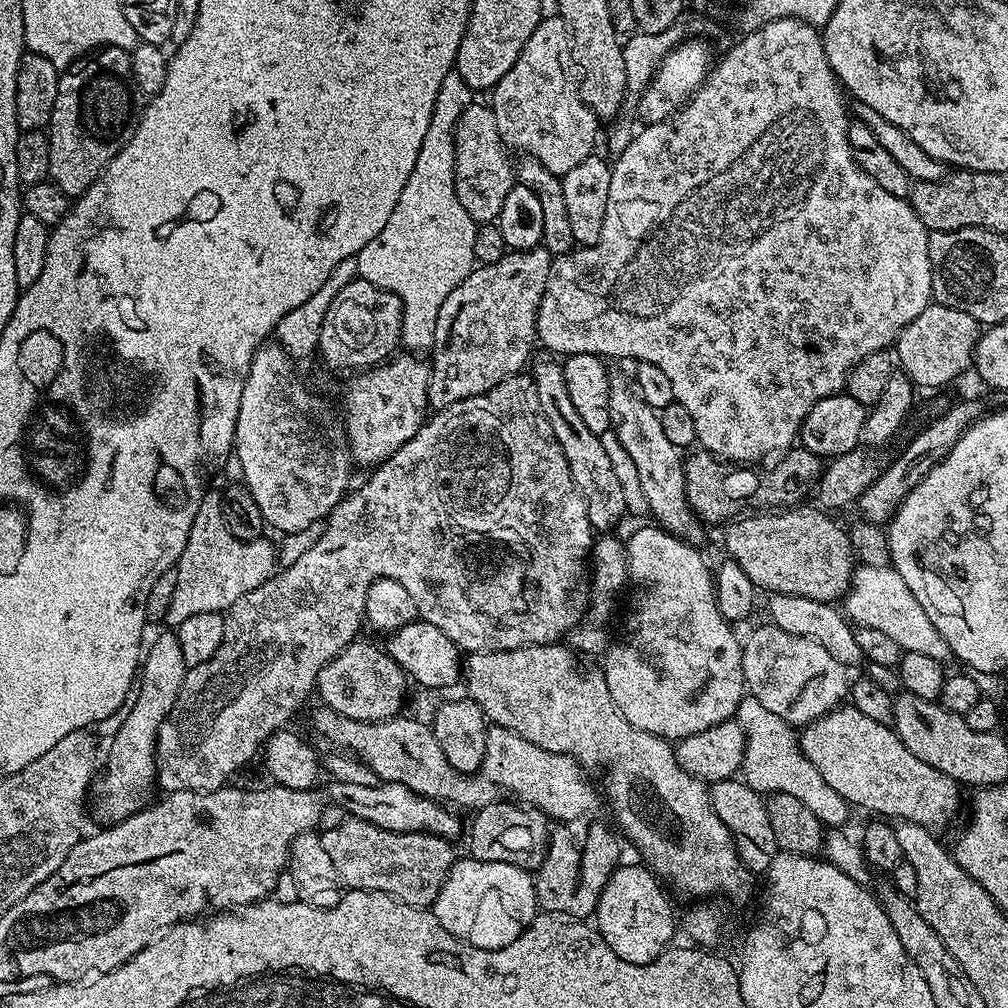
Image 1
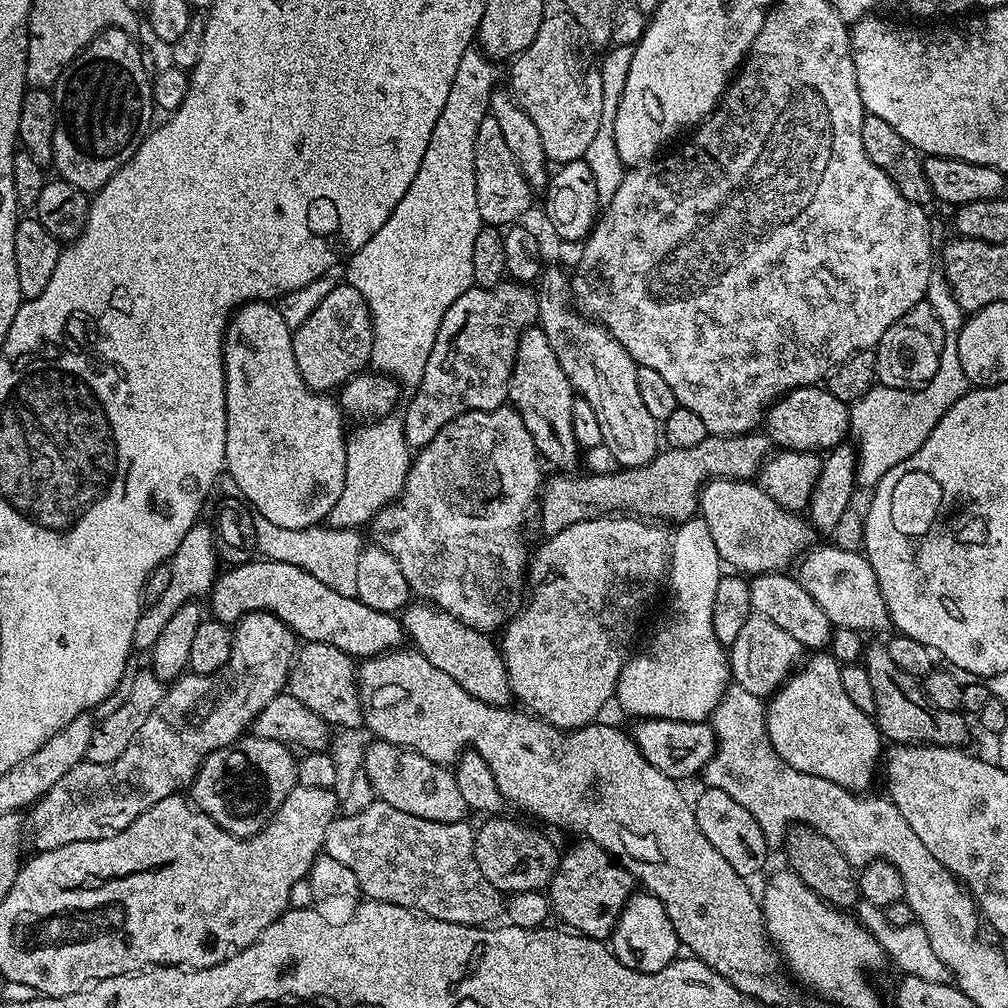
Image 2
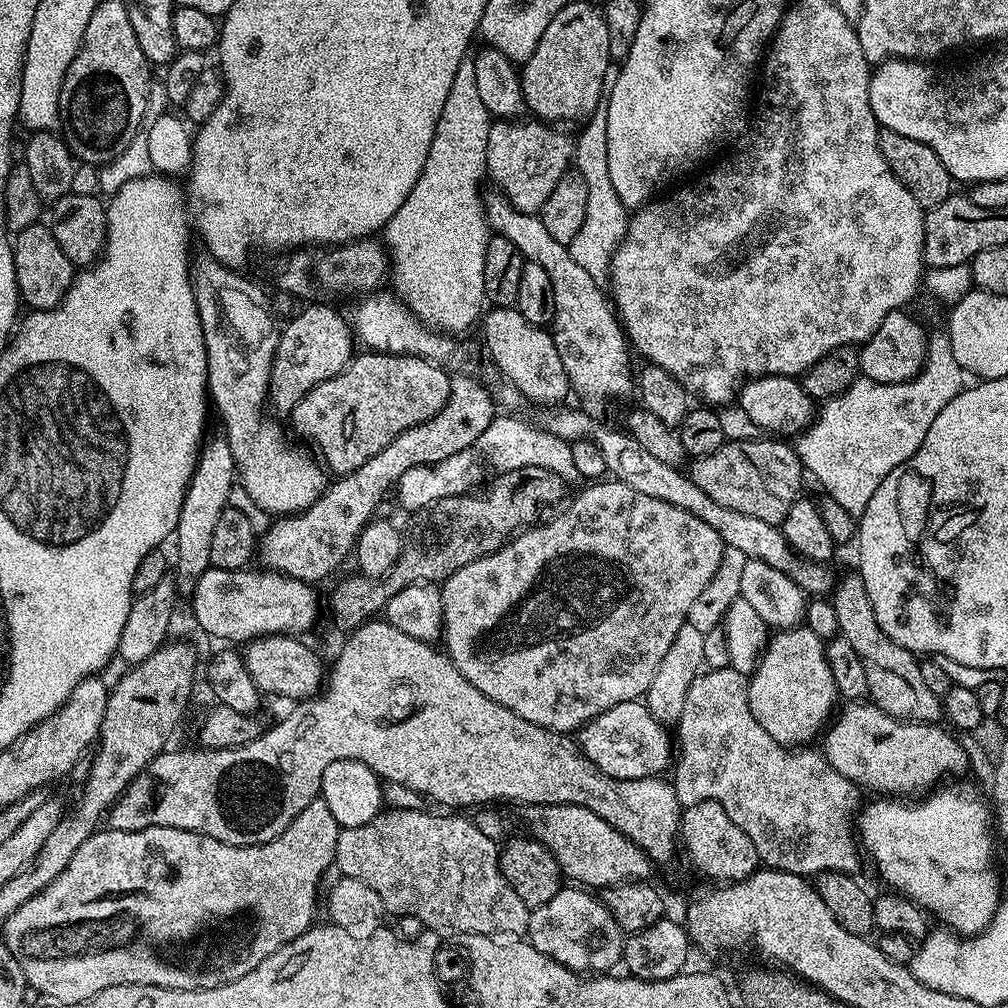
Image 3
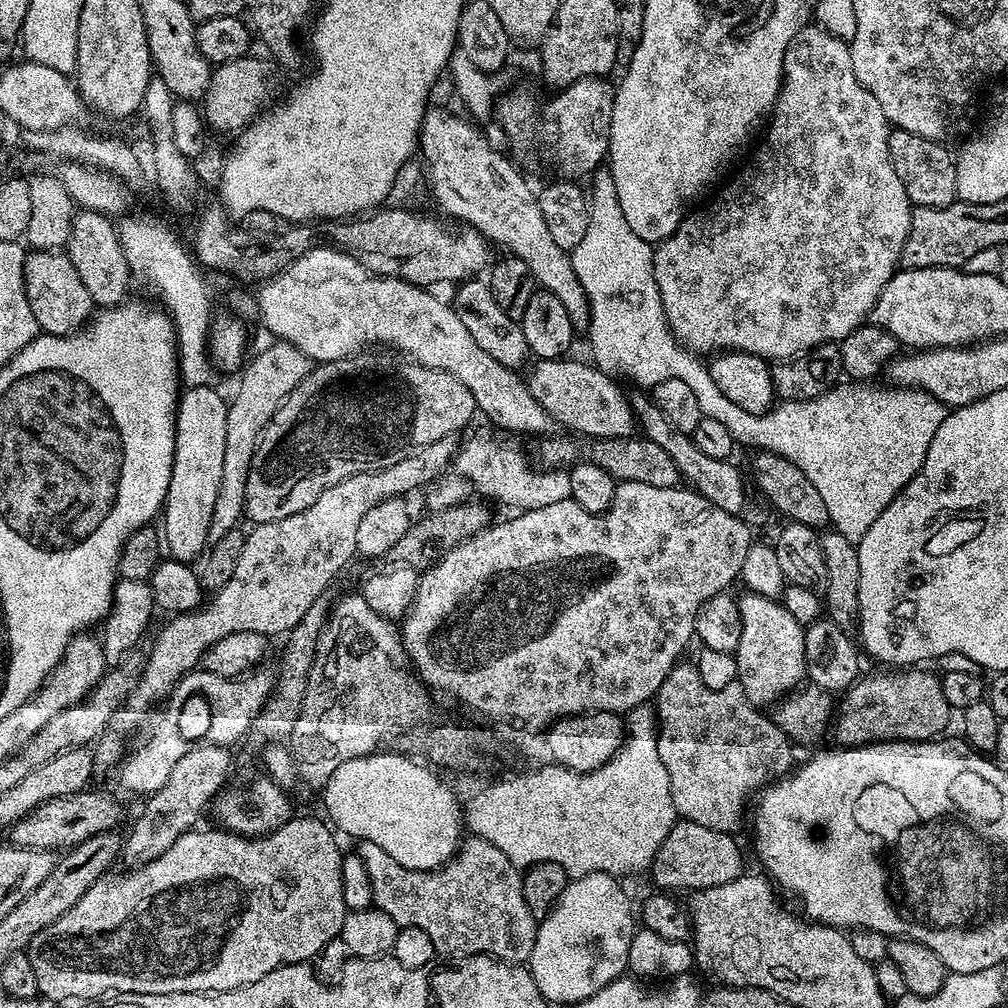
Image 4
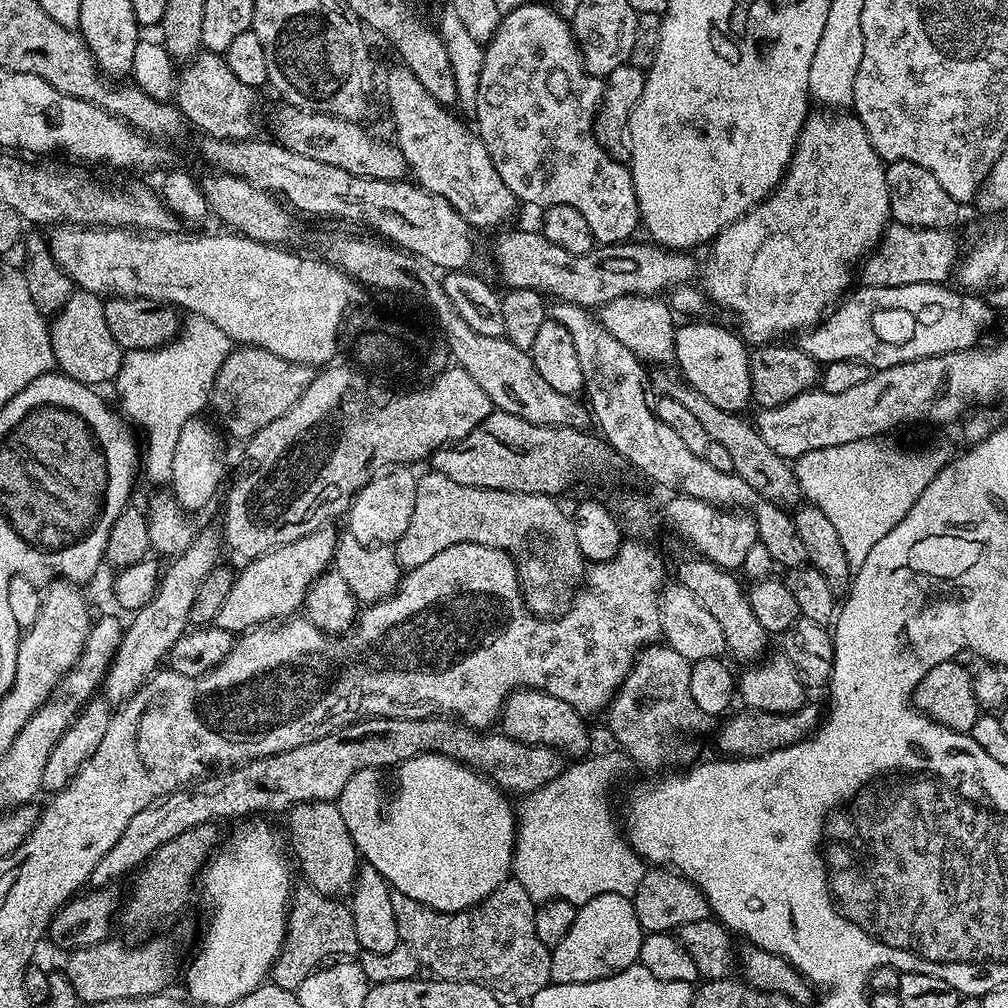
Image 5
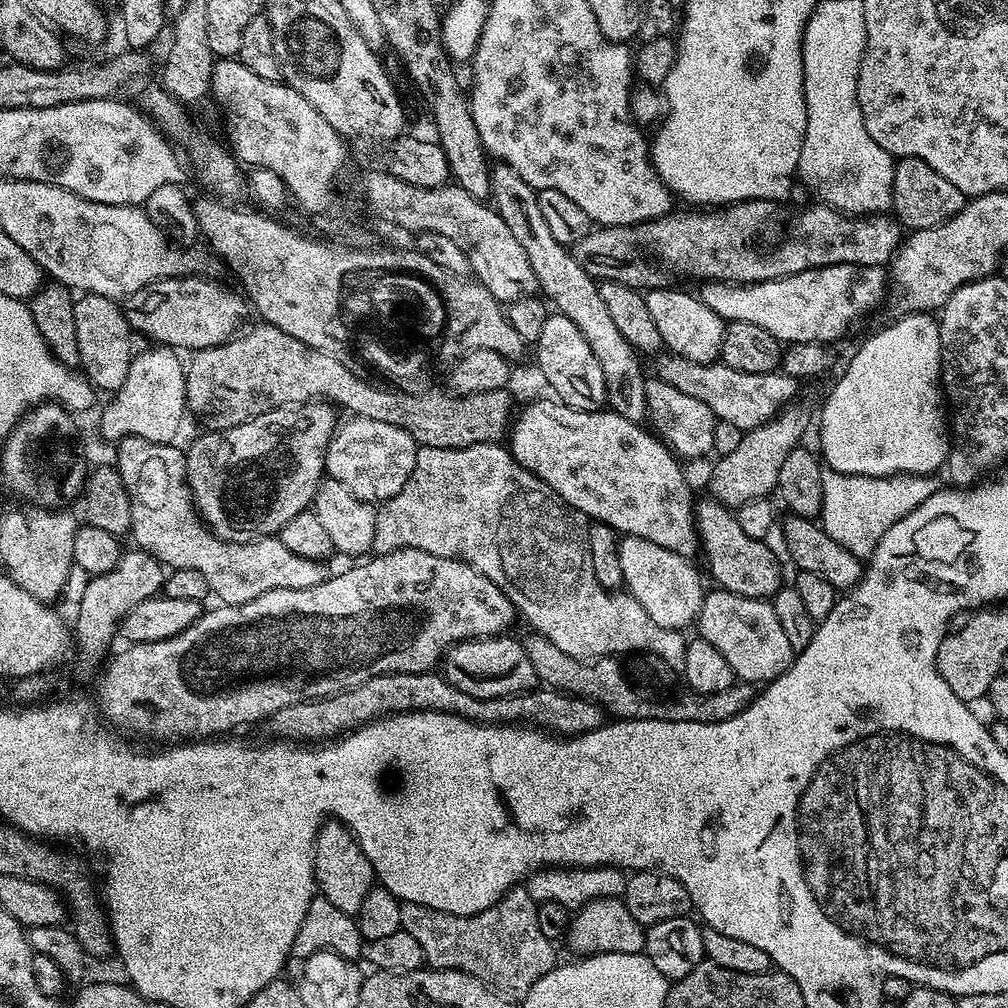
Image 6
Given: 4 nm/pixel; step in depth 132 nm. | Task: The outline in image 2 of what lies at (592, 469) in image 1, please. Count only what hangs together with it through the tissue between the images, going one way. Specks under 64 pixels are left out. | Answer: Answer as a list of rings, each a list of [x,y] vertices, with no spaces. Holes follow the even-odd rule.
[[[539,326],[527,328],[520,336],[518,342],[518,354],[514,358],[514,370],[508,383],[508,400],[511,407],[515,408],[517,414],[522,418],[526,430],[533,438],[534,446],[539,455],[545,461],[549,460],[556,470],[572,470],[582,456],[582,444],[577,439],[578,424],[572,421],[572,396],[574,400],[574,389],[570,378],[566,378],[566,370],[558,363],[558,354],[550,347],[550,338]]]

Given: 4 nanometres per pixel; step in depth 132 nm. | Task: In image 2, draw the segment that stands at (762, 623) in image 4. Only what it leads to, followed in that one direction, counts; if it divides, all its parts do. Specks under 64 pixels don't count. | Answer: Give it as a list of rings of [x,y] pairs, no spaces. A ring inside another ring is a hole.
[[[820,650],[809,655],[799,665],[798,670],[793,672],[767,701],[768,737],[774,750],[787,764],[794,766],[794,770],[802,770],[802,774],[814,774],[818,778],[826,778],[826,782],[834,782],[846,790],[864,794],[875,782],[876,772],[878,776],[886,744],[875,719],[869,713],[858,710],[858,706],[850,702],[846,690],[842,690],[841,667],[831,651]]]

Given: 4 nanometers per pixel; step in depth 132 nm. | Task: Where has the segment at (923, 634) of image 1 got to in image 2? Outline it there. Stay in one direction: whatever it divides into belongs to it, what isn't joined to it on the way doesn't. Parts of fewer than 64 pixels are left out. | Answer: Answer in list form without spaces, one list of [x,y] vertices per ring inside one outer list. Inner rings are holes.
[[[816,546],[804,553],[798,564],[799,568],[799,583],[822,608],[833,629],[845,628],[869,634],[868,632],[880,632],[884,627],[886,629],[889,627],[886,598],[882,598],[878,578],[867,556],[835,546],[829,548]]]

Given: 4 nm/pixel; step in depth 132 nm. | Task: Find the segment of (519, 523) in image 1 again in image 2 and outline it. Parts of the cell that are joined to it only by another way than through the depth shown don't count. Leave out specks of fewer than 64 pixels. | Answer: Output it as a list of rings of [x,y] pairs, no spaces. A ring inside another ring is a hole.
[[[511,406],[489,412],[464,412],[454,418],[425,448],[413,455],[400,497],[385,506],[370,525],[370,531],[376,535],[375,543],[394,554],[398,566],[402,566],[408,591],[413,597],[436,605],[446,614],[458,618],[458,622],[485,634],[495,633],[495,628],[496,631],[503,629],[517,611],[526,588],[526,573],[530,563],[527,543],[521,540],[508,544],[500,540],[500,534],[484,534],[484,528],[488,528],[486,532],[492,528],[490,518],[484,518],[488,514],[484,496],[492,492],[484,480],[486,464],[490,464],[488,440],[500,440],[500,436],[508,436],[512,430],[520,430],[522,425],[522,418]],[[248,612],[231,631],[229,660],[217,672],[205,676],[185,674],[175,681],[117,761],[98,765],[83,759],[74,770],[70,770],[70,774],[62,774],[46,795],[36,801],[28,814],[30,842],[31,845],[33,842],[35,851],[56,849],[70,842],[100,841],[121,832],[162,798],[183,793],[195,780],[206,757],[241,739],[253,727],[263,707],[285,691],[296,659],[298,637],[270,612]]]

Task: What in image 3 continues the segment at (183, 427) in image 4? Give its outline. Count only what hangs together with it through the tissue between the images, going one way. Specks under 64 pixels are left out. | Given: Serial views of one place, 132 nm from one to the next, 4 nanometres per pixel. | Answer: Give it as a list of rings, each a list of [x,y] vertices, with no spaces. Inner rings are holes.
[[[216,434],[211,440],[212,437],[201,447],[200,455],[196,458],[196,469],[184,493],[184,501],[178,514],[178,526],[174,533],[174,541],[176,540],[174,579],[176,594],[180,598],[190,598],[194,594],[195,584],[199,578],[212,567],[210,542],[214,535],[214,526],[222,510],[228,507],[230,490],[238,480],[234,454],[230,454],[227,440],[220,434]]]

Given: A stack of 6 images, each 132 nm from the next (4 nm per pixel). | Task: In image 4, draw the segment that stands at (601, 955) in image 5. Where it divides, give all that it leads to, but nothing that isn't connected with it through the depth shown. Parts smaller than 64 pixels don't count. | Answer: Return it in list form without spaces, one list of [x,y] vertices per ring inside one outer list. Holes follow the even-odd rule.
[[[594,872],[573,879],[549,909],[548,915],[539,921],[530,971],[538,990],[549,1005],[577,1006],[625,975],[628,955],[632,949],[632,936],[638,930],[638,920],[632,917],[632,900],[620,884],[623,883],[608,872]]]

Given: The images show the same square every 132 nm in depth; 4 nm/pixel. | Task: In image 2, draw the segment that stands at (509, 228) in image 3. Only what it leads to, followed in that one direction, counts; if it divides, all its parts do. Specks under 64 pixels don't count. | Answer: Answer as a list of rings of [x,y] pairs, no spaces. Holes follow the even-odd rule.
[[[545,267],[542,273],[542,285],[544,289],[538,292],[538,326],[550,338],[550,347],[554,349],[554,354],[558,354],[558,363],[562,370],[566,370],[566,378],[570,378],[573,389],[582,399],[588,403],[588,408],[592,411],[592,416],[596,419],[594,423],[595,431],[599,439],[605,444],[610,453],[614,454],[619,467],[637,468],[643,464],[650,463],[657,454],[662,444],[662,432],[658,427],[658,422],[650,418],[642,398],[638,395],[638,365],[634,358],[623,346],[613,338],[595,320],[589,320],[587,316],[581,314],[572,298],[572,281],[569,273],[563,267]]]

